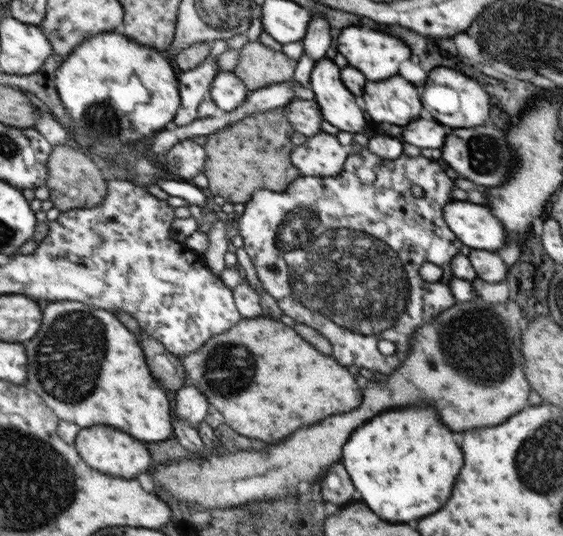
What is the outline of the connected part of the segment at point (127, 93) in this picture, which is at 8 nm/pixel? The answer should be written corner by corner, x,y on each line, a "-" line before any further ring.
115,32
97,34
78,45
63,58
55,78
60,100
78,133
101,145
118,148
117,142
149,138
171,127
181,107
177,75
167,58

